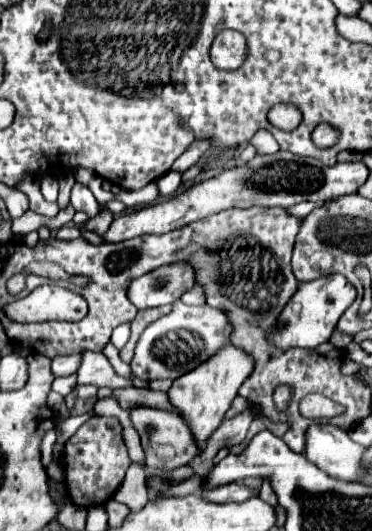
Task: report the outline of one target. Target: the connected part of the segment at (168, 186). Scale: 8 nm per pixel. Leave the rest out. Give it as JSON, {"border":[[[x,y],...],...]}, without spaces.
{"border":[[[172,169],[172,171],[168,171],[164,177],[160,177],[156,183],[158,183],[160,195],[162,195],[162,197],[168,197],[168,195],[172,195],[172,193],[178,189],[178,185],[182,183],[182,173]]]}

